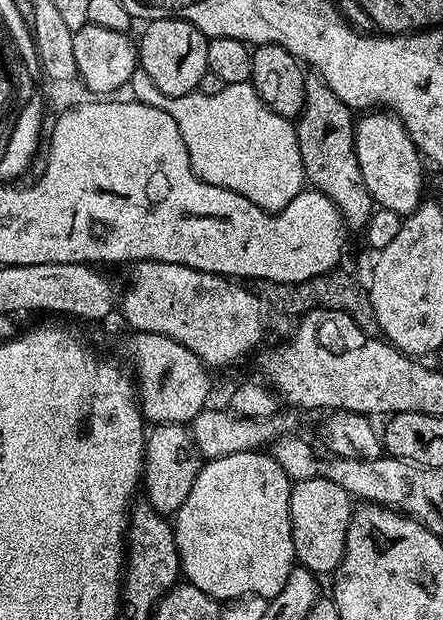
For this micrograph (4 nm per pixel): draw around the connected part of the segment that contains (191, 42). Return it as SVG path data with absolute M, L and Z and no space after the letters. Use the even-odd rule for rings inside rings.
M154 19L147 24L148 31L138 35L138 67L154 81L164 95L182 97L191 95L209 74L206 61L208 39L194 25L181 19Z

